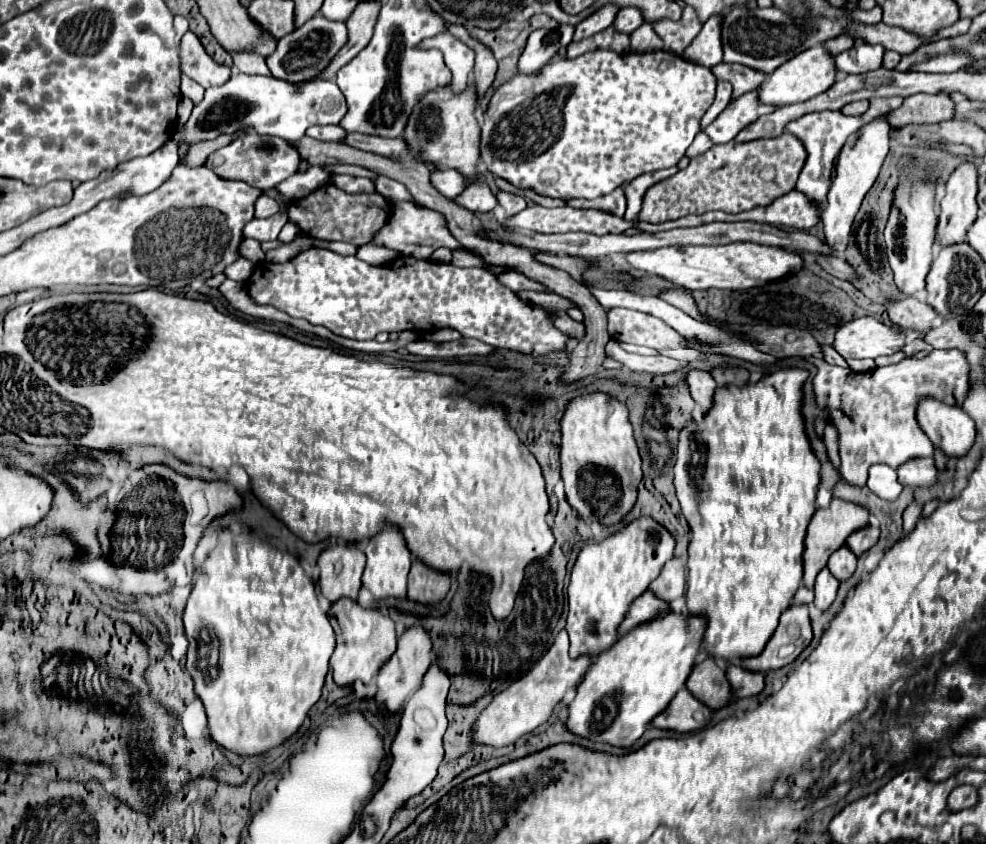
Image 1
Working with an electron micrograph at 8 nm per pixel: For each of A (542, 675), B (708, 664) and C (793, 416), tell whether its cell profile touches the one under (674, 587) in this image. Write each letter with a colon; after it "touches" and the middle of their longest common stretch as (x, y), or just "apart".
A: apart
B: apart
C: touches (685, 582)

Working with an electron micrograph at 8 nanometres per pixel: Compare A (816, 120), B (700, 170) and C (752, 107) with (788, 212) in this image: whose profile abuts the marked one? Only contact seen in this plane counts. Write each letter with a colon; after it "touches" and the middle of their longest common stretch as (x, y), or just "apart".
A: touches (808, 198)
B: touches (715, 210)
C: apart

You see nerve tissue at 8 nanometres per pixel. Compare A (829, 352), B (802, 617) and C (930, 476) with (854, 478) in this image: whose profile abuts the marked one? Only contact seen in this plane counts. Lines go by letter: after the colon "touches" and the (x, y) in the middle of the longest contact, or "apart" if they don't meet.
A: touches (833, 364)
B: apart
C: touches (914, 458)

